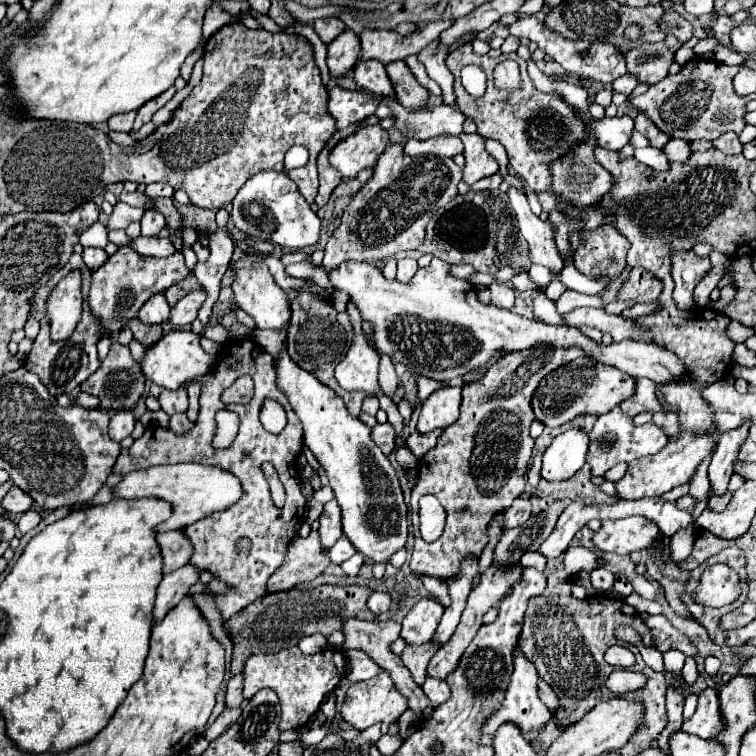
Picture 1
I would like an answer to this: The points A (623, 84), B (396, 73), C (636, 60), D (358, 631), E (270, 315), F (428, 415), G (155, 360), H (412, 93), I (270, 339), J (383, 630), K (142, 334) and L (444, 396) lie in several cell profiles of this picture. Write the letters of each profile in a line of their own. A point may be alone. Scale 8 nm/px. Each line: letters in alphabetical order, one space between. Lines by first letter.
A
B H
C
D J
E
F L
G
I
K

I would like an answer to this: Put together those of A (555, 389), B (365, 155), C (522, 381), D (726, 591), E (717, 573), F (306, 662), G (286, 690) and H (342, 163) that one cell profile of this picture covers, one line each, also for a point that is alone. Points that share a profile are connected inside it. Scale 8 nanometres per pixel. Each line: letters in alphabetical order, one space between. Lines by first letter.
A
B H
C
D E
F G

